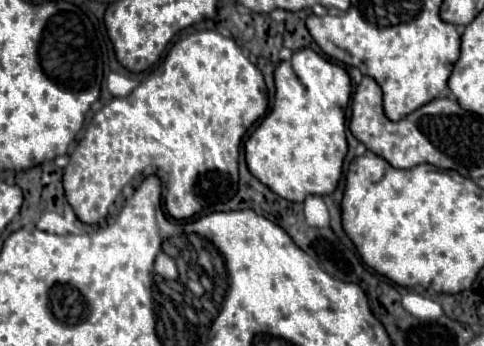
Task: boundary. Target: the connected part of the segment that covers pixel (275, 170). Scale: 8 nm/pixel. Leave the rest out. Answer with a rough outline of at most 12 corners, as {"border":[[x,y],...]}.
{"border":[[278,64],[248,170],[290,202],[332,194],[348,150],[346,70]]}

